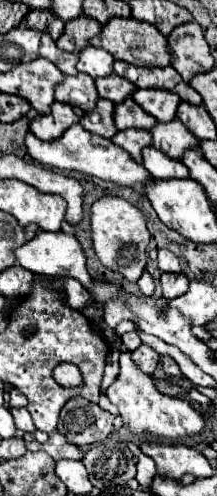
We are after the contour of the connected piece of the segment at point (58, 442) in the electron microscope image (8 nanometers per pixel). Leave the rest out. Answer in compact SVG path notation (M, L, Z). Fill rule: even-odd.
M53 431L47 439L47 443L39 443L39 441L25 441L27 451L47 451L55 461L61 459L83 459L83 453L79 447L69 445L63 435L59 435L57 431Z

